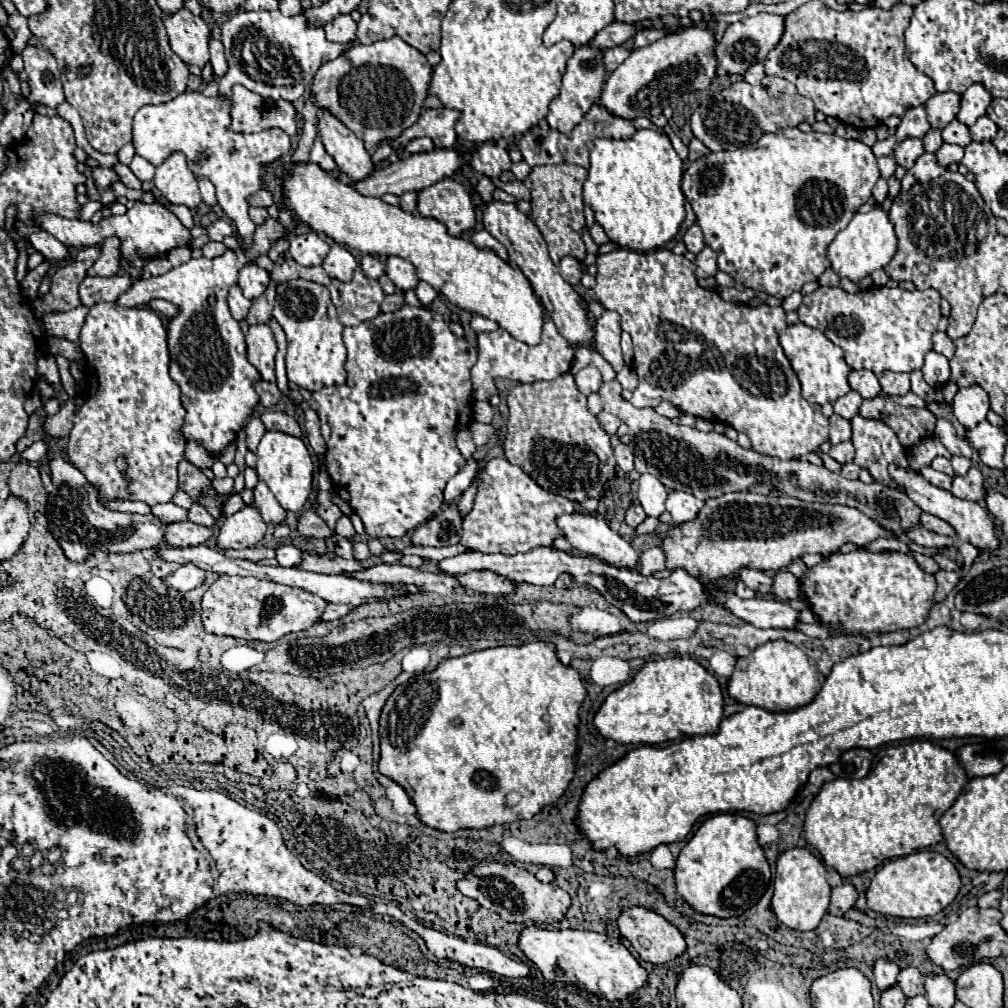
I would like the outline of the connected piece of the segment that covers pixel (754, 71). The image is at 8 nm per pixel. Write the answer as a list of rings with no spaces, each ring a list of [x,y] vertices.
[[[756,63],[756,65],[752,65],[748,71],[746,71],[746,75],[744,75],[744,81],[748,81],[750,85],[756,85],[756,83],[760,83],[762,79],[764,79],[764,65],[762,63]]]

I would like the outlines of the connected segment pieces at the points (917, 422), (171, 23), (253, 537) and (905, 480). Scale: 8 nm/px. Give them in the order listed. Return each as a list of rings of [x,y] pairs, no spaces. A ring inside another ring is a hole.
[[[878,395],[874,399],[862,401],[860,415],[888,423],[896,431],[898,441],[902,443],[904,449],[912,449],[920,439],[934,435],[936,417],[932,411],[902,407],[886,395]]]
[[[180,9],[172,15],[164,15],[164,27],[170,37],[172,51],[184,61],[204,67],[208,61],[208,37],[210,29],[206,21],[188,9]]]
[[[246,505],[232,517],[226,517],[220,523],[218,547],[220,549],[246,549],[254,547],[264,539],[268,525],[264,523],[260,511],[254,505]]]
[[[890,463],[888,471],[890,471],[890,477],[896,481],[898,489],[902,489],[922,511],[948,521],[956,529],[960,541],[970,541],[978,549],[994,549],[994,547],[998,547],[998,537],[996,537],[996,531],[994,531],[994,521],[992,521],[992,517],[986,513],[986,509],[980,503],[966,501],[966,499],[956,499],[950,491],[930,485],[920,473],[902,469],[896,463]]]

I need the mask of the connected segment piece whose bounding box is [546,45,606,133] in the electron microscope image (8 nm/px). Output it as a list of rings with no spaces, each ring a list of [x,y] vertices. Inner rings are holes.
[[[578,47],[574,51],[574,55],[568,61],[566,73],[562,77],[562,89],[558,99],[554,99],[550,103],[550,111],[548,111],[548,123],[550,127],[556,127],[562,133],[568,133],[576,127],[576,123],[580,123],[580,119],[588,113],[588,109],[600,101],[600,93],[602,93],[602,85],[606,81],[606,67],[604,67],[604,49],[594,49],[594,47]]]

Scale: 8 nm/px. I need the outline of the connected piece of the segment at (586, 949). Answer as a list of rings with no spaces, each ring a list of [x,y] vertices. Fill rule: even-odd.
[[[530,925],[518,935],[518,945],[548,981],[576,983],[580,987],[586,987],[586,991],[594,995],[606,997],[608,1001],[632,995],[648,979],[646,969],[632,957],[632,953],[622,945],[620,939],[610,939],[608,935],[600,935],[594,931],[548,929]]]

